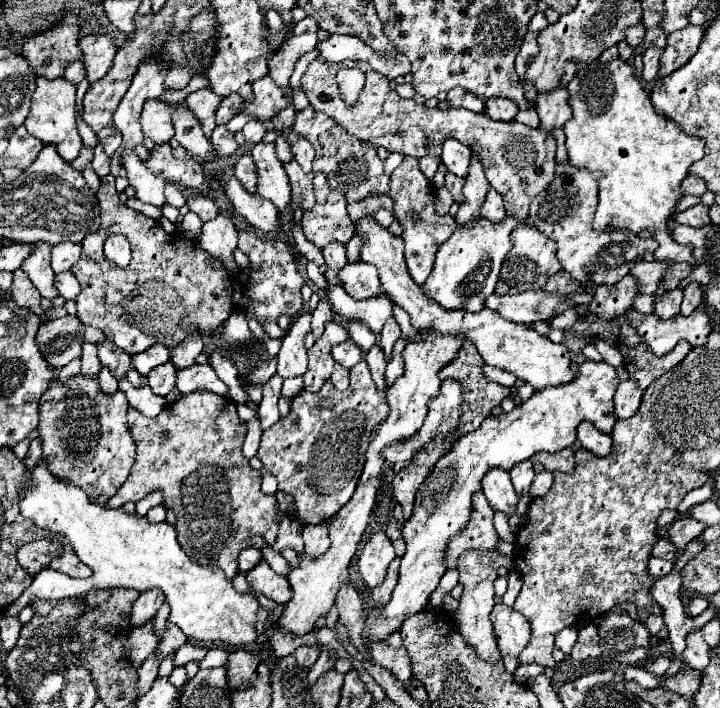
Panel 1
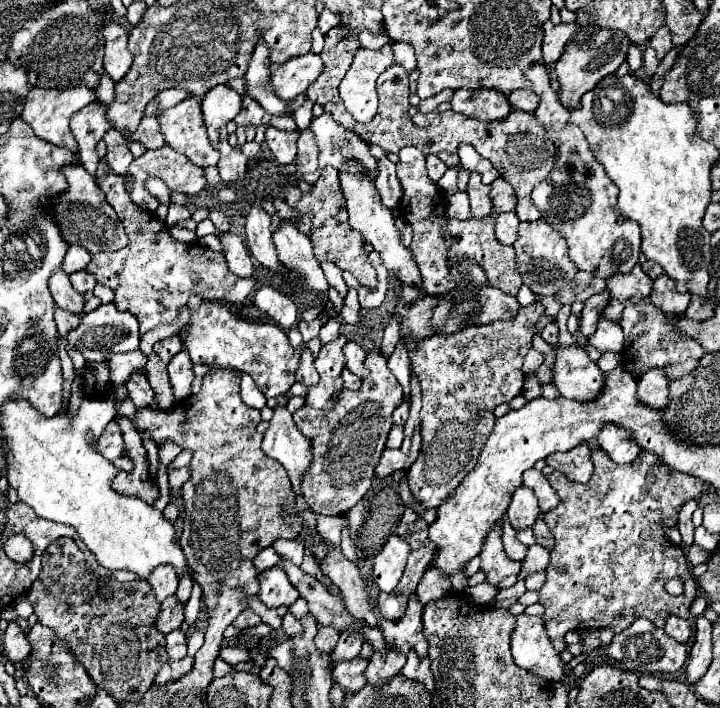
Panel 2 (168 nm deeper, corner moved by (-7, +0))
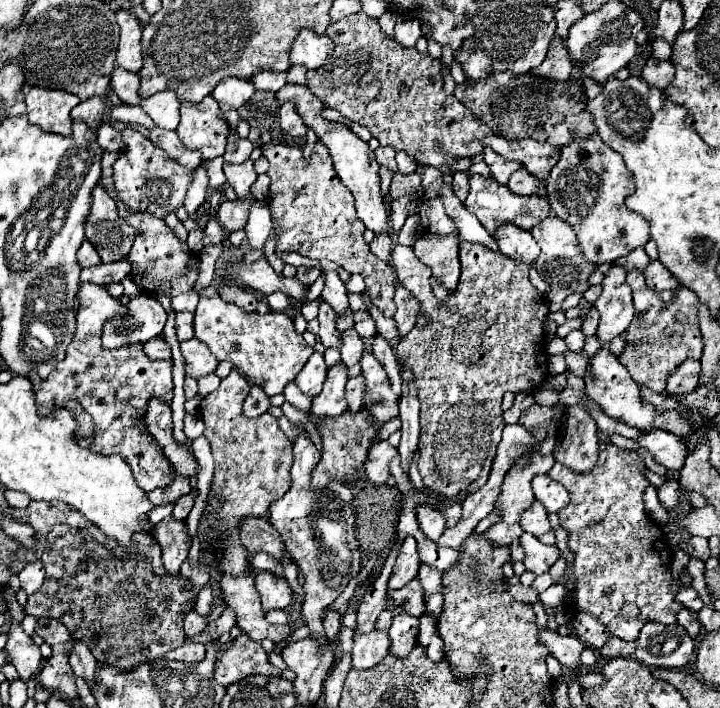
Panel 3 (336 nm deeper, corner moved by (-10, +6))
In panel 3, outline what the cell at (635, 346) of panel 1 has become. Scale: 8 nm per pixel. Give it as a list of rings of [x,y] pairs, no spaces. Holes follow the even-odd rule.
[[[632,269],[626,275],[628,285],[632,287],[634,297],[634,321],[626,331],[626,345],[620,357],[620,363],[630,371],[636,383],[648,387],[654,393],[662,393],[666,389],[666,379],[674,369],[686,361],[688,357],[702,357],[702,335],[698,327],[698,297],[686,289],[678,287],[672,291],[654,291],[644,283],[644,275],[640,269]]]

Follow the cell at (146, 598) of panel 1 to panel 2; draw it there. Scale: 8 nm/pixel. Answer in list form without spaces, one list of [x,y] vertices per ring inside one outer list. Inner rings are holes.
[[[157,567],[151,573],[151,579],[147,579],[147,581],[153,587],[153,593],[159,599],[159,603],[163,603],[167,597],[171,597],[177,591],[179,577],[175,575],[173,567]]]

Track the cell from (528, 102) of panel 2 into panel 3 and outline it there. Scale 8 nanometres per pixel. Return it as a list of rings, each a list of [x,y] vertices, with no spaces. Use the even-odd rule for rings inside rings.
[[[554,35],[550,47],[548,47],[548,55],[546,59],[542,61],[540,67],[532,69],[534,75],[540,75],[540,77],[548,77],[548,79],[556,79],[556,81],[566,81],[570,77],[570,71],[572,71],[572,59],[570,59],[570,53],[564,45],[564,41]]]

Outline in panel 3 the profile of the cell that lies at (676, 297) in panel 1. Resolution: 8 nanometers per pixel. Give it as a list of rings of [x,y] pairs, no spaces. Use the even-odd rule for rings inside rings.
[[[650,261],[648,267],[644,269],[644,277],[646,277],[646,285],[654,291],[680,287],[678,281],[674,281],[674,277],[670,277],[670,273],[666,273],[666,269],[662,269],[660,261]]]

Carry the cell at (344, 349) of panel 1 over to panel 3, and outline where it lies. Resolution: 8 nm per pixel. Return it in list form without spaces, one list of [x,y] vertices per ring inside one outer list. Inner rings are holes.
[[[364,353],[360,365],[362,365],[362,375],[366,379],[362,407],[370,411],[376,423],[380,421],[386,423],[390,419],[396,419],[400,415],[398,413],[400,397],[390,389],[390,379],[384,367],[376,361],[372,353]]]

